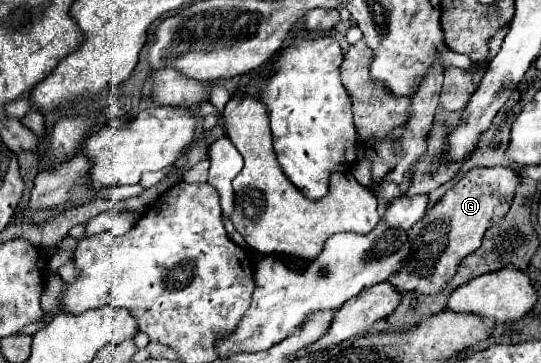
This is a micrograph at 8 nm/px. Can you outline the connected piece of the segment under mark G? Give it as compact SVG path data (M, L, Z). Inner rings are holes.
M477 167L465 173L461 181L407 231L409 255L405 257L401 269L387 279L387 283L397 287L397 291L439 293L443 283L455 275L459 261L481 247L483 233L505 217L517 185L517 173L507 167Z

